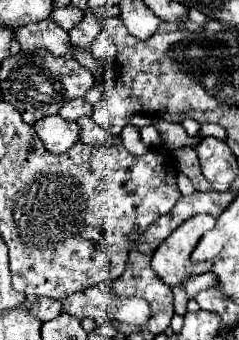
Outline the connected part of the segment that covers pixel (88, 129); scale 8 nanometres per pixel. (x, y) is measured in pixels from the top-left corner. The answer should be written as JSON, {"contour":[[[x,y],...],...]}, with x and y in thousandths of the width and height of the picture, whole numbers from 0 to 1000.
{"contour":[[[343,344],[318,356],[343,379],[343,421],[360,426],[418,426],[418,421],[452,421],[452,391],[444,379],[427,379],[385,344]]]}

